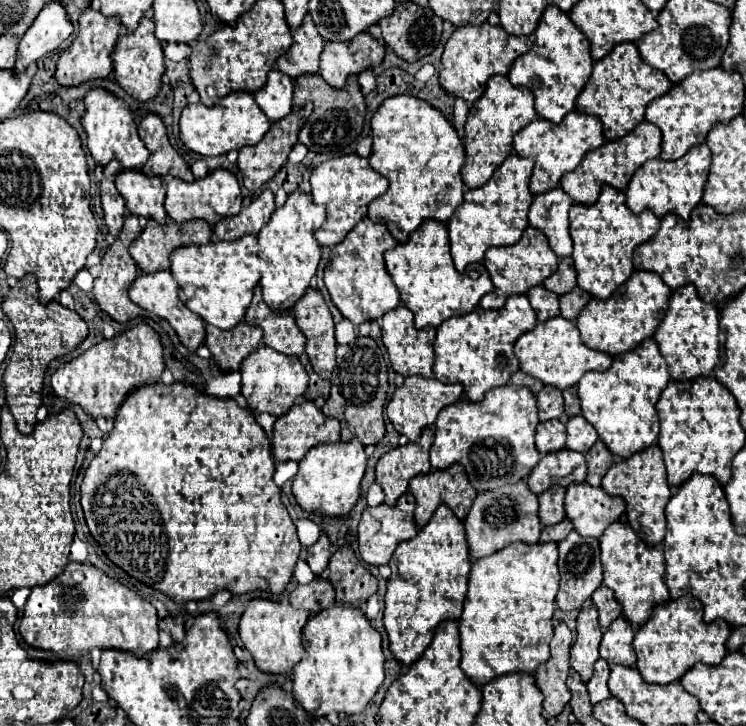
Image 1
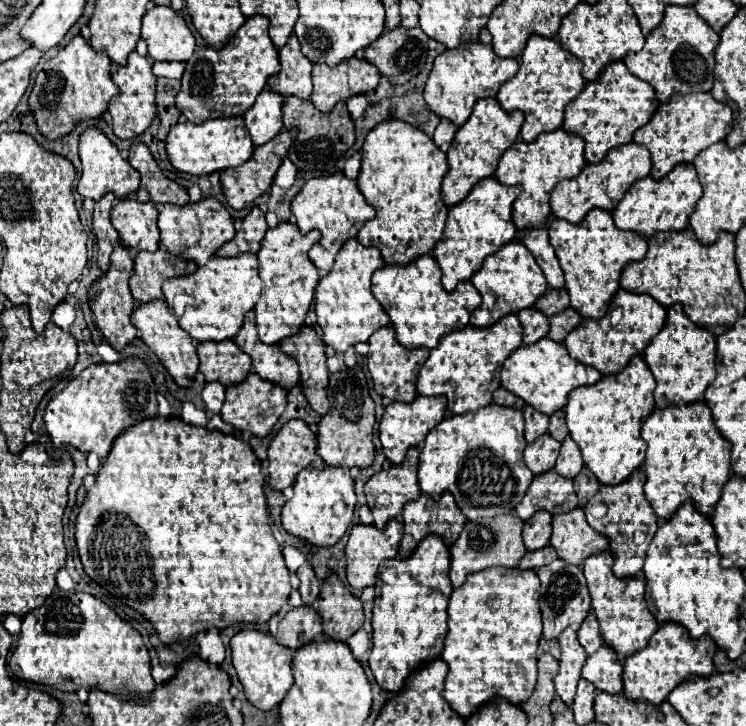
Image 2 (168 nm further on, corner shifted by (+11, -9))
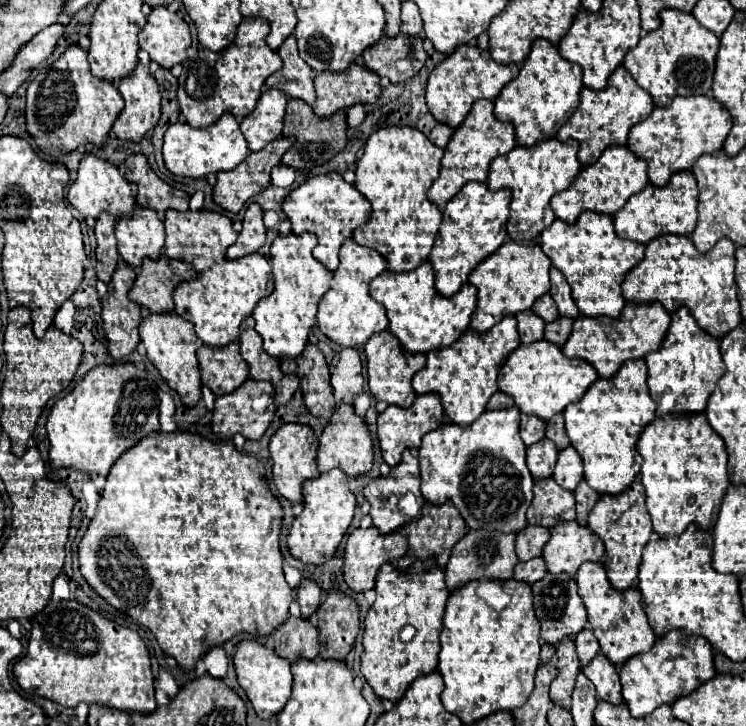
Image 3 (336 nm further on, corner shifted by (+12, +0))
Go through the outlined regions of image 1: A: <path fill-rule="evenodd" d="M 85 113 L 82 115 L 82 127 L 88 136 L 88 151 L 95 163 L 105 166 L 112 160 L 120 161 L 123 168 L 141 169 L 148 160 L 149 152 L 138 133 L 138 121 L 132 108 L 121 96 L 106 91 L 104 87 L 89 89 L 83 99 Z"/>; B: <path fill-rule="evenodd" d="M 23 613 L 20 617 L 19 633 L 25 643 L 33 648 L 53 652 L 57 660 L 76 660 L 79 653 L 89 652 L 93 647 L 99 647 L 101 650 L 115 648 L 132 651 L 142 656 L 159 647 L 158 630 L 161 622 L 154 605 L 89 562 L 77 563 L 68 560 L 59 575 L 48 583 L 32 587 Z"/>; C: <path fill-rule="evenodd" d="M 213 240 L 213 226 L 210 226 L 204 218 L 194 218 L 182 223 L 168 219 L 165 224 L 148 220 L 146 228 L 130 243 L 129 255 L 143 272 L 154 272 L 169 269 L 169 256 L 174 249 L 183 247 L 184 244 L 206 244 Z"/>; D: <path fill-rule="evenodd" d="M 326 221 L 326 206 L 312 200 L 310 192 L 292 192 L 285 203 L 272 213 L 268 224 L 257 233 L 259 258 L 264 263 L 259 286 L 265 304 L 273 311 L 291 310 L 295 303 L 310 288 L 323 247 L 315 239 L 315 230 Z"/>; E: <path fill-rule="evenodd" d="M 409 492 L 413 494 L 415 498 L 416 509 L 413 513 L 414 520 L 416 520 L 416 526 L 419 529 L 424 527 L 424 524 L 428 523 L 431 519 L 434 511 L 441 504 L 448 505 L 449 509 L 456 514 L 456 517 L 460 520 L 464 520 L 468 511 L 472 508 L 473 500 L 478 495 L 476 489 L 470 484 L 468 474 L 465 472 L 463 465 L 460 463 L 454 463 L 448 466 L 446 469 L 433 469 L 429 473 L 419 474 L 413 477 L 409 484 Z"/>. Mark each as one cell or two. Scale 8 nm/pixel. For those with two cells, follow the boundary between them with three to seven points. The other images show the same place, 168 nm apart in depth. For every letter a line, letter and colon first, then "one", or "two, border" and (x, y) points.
A: one
B: one
C: one
D: one
E: one

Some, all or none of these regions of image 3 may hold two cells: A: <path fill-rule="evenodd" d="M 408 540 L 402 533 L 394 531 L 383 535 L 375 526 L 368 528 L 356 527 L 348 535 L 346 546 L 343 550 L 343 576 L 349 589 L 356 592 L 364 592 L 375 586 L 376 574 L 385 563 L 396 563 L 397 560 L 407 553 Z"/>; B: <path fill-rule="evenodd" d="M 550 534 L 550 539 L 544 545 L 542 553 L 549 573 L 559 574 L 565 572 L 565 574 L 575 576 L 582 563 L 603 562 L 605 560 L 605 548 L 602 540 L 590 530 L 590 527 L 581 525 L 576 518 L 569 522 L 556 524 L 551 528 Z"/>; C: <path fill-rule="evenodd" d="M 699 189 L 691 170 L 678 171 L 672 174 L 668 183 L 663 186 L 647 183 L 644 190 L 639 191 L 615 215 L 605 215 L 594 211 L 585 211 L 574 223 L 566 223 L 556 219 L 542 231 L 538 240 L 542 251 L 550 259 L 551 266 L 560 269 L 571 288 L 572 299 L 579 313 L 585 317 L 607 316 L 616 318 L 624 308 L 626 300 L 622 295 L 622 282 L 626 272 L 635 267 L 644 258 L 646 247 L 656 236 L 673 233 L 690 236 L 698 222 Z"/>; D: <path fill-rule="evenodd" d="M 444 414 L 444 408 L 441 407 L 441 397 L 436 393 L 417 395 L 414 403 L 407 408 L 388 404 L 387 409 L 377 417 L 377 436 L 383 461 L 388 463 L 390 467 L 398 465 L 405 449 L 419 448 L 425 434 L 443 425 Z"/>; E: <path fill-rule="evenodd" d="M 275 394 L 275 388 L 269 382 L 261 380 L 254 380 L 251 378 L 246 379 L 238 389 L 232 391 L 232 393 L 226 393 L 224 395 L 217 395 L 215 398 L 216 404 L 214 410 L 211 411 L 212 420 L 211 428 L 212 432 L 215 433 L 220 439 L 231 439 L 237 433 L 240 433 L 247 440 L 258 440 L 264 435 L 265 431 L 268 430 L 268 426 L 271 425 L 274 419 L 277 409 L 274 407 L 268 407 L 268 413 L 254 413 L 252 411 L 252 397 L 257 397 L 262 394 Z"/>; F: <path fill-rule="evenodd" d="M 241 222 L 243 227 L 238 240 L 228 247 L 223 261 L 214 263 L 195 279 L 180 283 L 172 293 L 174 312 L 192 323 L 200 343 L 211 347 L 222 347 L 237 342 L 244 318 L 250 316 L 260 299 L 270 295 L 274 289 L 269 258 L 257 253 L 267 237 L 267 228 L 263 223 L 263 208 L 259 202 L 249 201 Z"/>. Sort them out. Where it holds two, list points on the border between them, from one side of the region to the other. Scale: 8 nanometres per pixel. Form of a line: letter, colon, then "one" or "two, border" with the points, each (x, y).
A: one
B: one
C: two, border (613, 216), (614, 229), (621, 237), (641, 242), (644, 245)
D: one
E: one
F: two, border (256, 252), (244, 254), (237, 258), (225, 258)

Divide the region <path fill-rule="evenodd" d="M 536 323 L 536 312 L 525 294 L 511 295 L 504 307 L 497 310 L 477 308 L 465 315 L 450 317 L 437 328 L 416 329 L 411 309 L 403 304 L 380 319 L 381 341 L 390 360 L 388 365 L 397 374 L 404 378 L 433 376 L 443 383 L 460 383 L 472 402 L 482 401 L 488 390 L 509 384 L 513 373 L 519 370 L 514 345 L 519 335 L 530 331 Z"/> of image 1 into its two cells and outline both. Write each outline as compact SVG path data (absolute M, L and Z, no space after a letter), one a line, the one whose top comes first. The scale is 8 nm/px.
M525 294L511 295L504 307L497 310L477 308L444 320L434 338L433 377L443 383L460 383L468 400L482 401L488 390L509 384L513 373L519 370L514 345L519 335L530 331L536 323L536 312Z
M403 304L386 312L380 319L381 324L381 341L388 353L389 364L391 368L404 378L411 375L421 375L421 377L430 378L433 376L433 365L435 361L434 338L436 337L437 328L423 327L416 329L414 325L414 315L411 309Z

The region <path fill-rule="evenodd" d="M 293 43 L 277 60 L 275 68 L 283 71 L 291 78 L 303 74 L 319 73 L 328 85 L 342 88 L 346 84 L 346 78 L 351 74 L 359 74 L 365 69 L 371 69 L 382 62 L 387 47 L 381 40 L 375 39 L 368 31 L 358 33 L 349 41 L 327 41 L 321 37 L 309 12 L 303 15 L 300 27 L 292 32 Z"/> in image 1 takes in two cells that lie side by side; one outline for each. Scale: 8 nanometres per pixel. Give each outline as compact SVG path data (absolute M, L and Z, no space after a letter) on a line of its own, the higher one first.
M309 12L303 15L300 27L292 32L293 43L277 60L275 68L291 78L319 73L319 57L325 40L321 37Z
M368 31L349 41L327 41L319 57L319 75L328 85L342 88L346 78L382 62L387 47Z

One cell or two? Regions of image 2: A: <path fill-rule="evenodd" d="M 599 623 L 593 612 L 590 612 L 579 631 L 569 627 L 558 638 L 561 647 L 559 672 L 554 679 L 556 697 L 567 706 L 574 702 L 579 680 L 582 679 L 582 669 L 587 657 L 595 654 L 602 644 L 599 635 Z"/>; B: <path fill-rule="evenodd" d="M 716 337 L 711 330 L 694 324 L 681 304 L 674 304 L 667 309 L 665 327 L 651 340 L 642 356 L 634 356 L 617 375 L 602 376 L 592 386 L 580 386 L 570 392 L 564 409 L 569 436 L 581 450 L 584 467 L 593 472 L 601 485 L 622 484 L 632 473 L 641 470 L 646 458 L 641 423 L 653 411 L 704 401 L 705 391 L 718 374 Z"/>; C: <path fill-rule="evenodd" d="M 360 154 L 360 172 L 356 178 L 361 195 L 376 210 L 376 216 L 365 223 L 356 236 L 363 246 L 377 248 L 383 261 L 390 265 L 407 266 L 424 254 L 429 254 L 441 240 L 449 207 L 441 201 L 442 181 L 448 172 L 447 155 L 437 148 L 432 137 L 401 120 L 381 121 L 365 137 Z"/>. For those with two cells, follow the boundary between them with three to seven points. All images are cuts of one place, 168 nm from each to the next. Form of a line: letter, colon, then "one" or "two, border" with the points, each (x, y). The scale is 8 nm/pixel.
A: two, border (577, 631), (577, 642), (588, 656)
B: two, border (642, 356), (642, 360), (652, 373), (655, 381), (653, 388), (655, 409)
C: one

